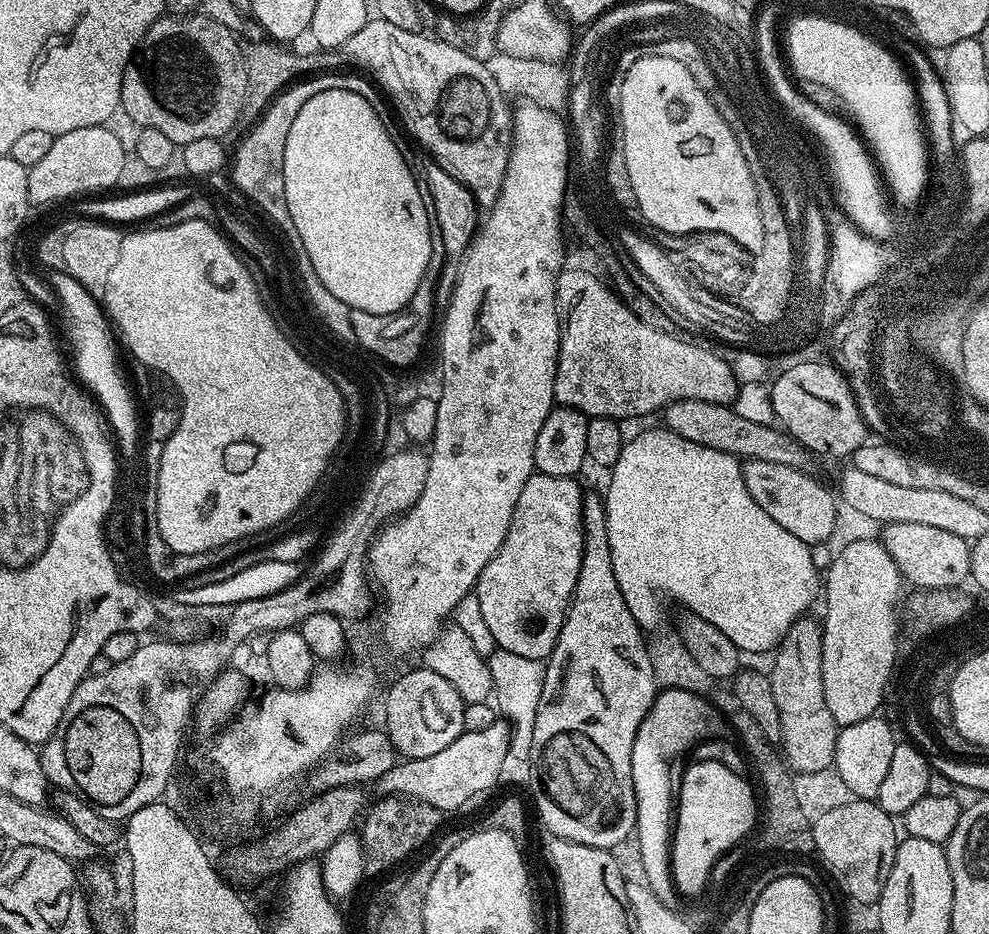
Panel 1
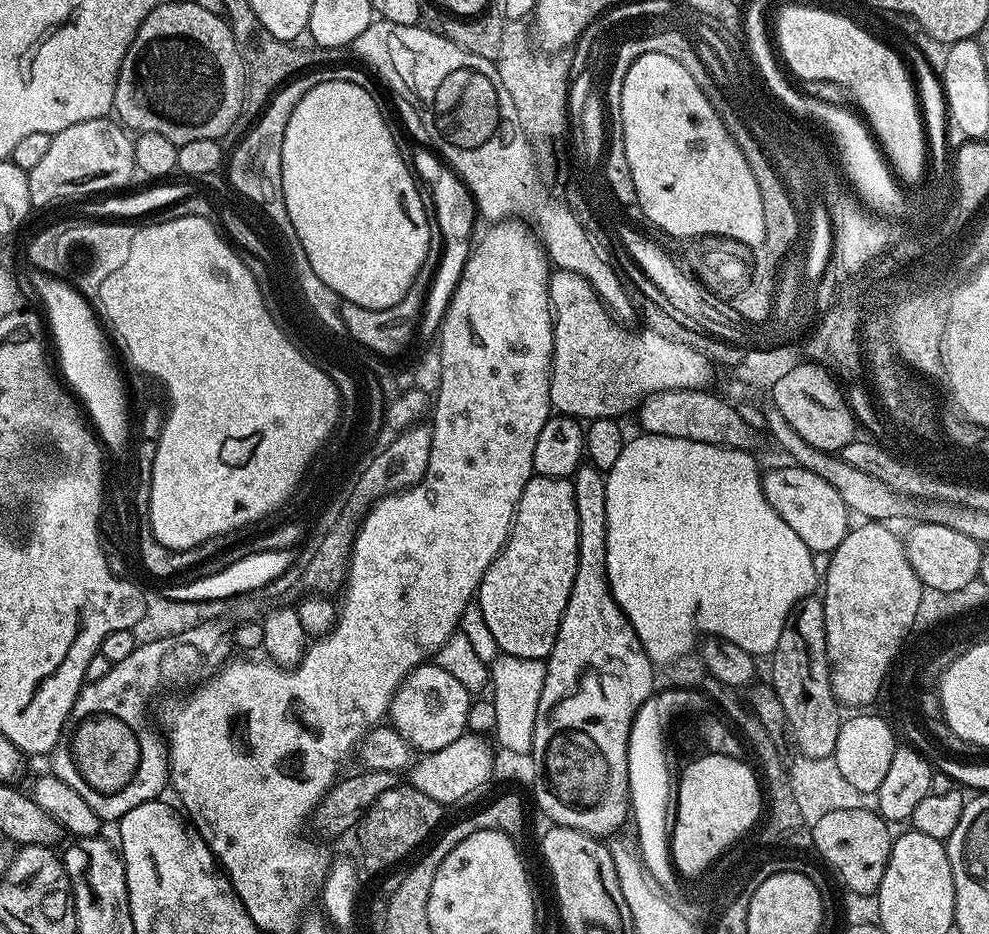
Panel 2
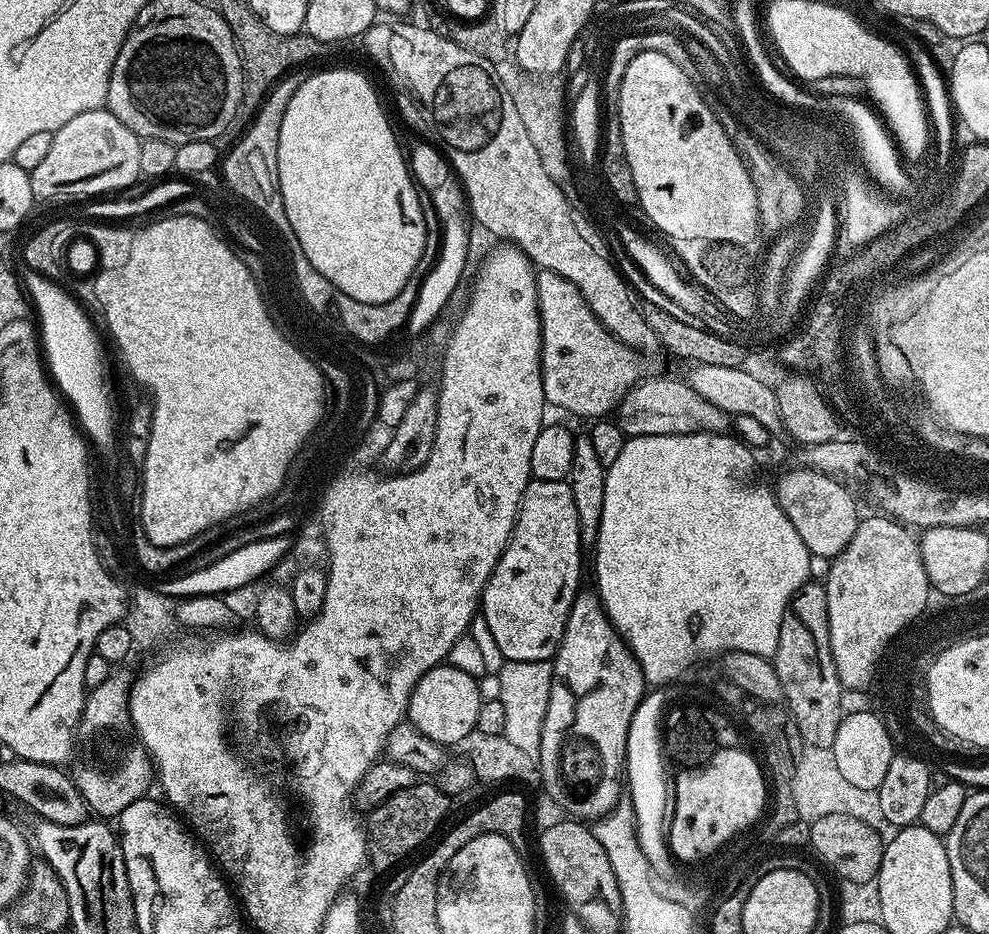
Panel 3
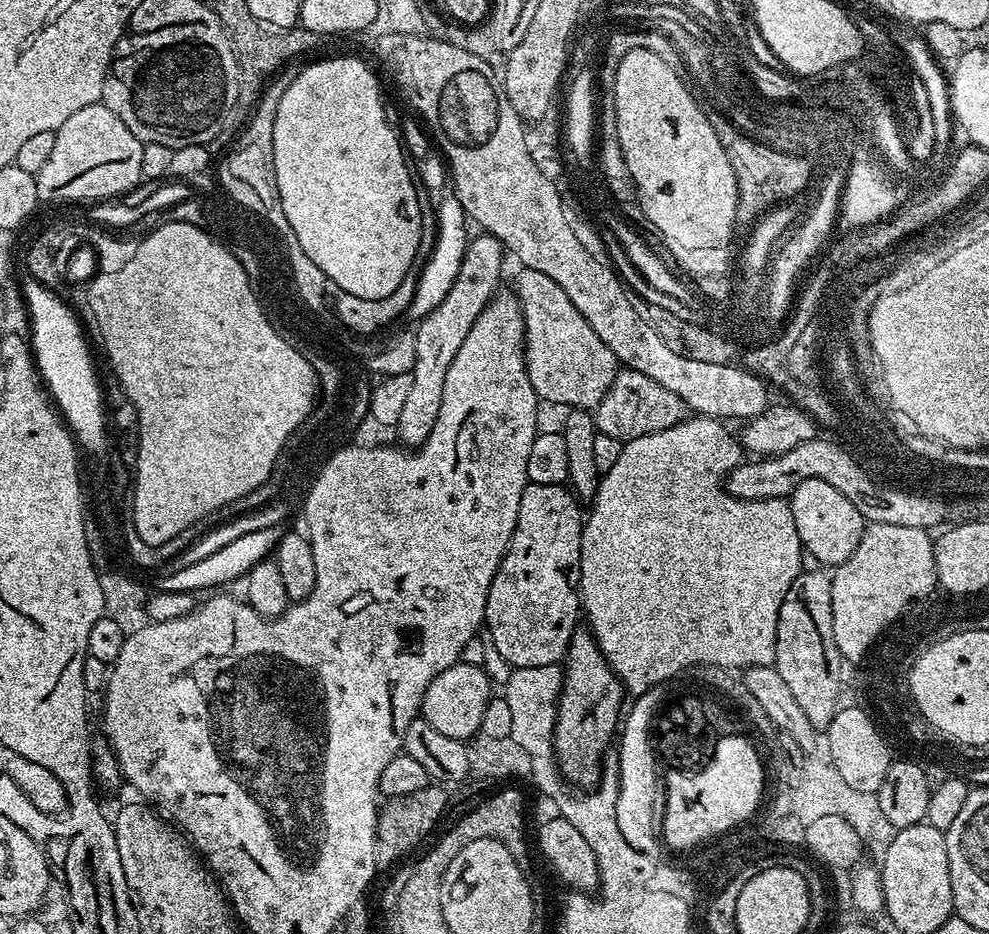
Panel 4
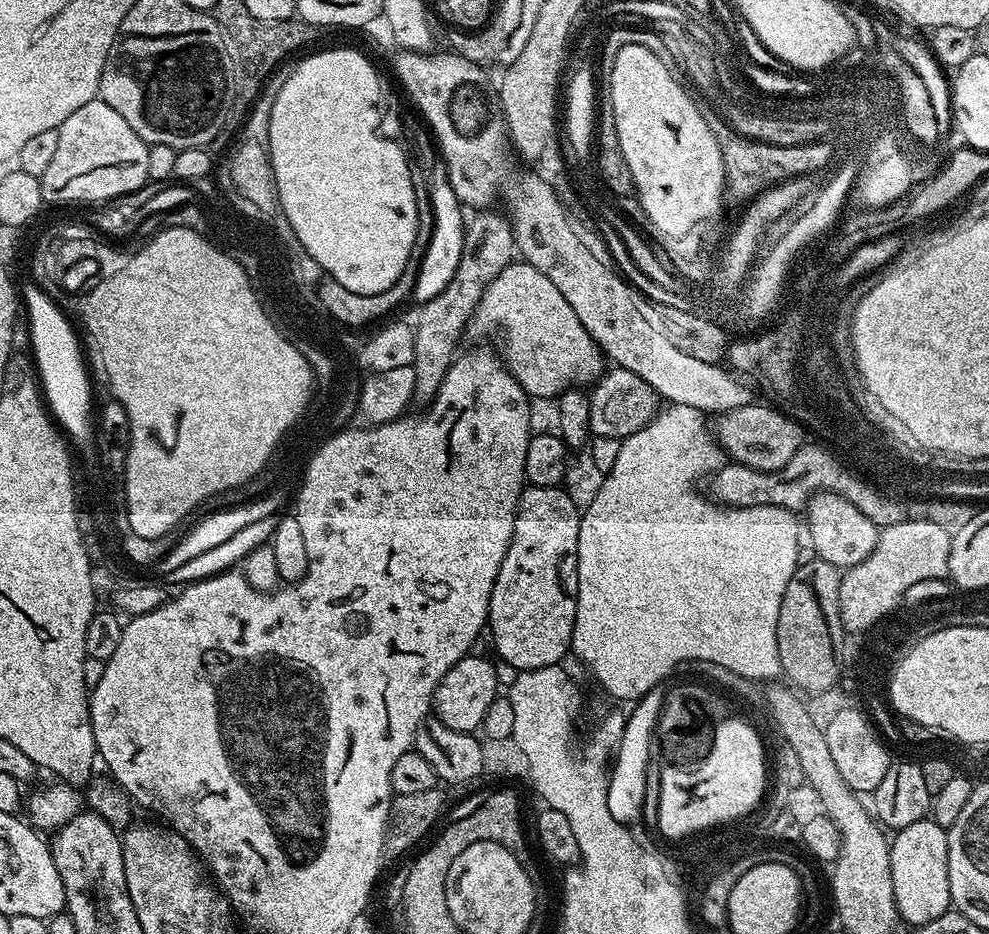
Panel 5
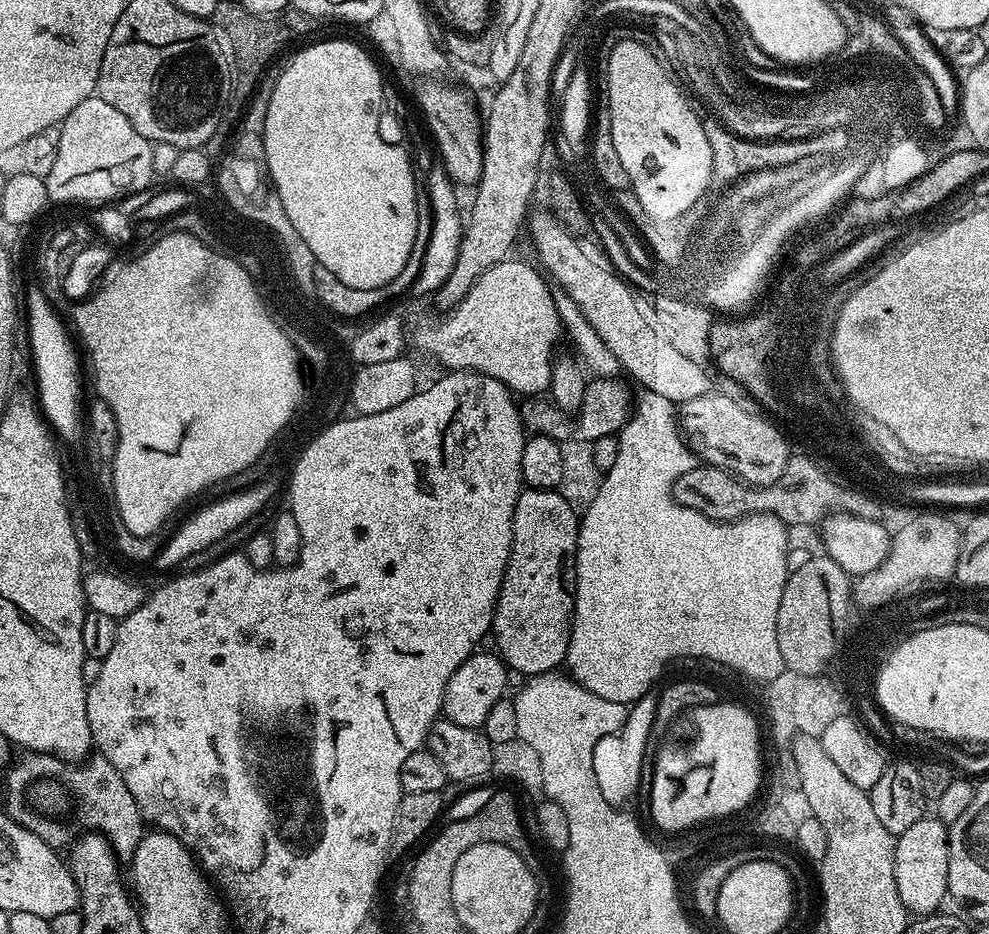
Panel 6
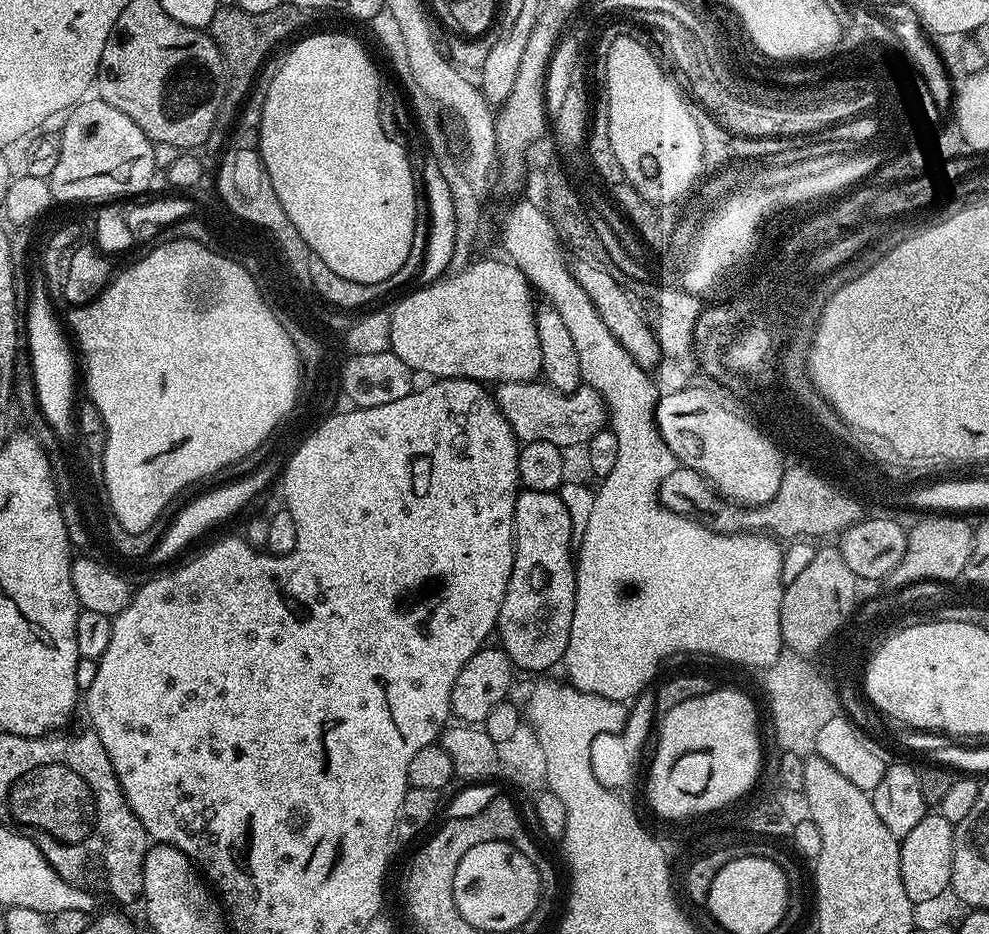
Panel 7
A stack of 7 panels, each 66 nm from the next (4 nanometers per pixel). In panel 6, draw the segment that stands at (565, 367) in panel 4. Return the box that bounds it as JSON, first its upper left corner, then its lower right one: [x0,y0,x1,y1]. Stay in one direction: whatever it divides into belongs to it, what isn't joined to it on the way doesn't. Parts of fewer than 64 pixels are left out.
[410,258,562,398]

